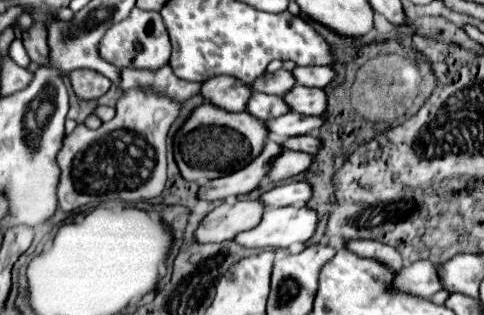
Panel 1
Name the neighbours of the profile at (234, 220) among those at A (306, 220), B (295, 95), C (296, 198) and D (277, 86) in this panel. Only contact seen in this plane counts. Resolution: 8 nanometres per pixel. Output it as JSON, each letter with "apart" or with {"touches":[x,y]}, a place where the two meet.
{"A":{"touches":[250,227]},"B":"apart","C":{"touches":[262,202]},"D":"apart"}

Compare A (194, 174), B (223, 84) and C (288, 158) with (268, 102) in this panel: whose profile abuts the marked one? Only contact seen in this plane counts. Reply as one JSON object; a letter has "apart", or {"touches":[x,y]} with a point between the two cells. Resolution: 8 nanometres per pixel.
{"A":{"touches":[253,116]},"B":{"touches":[247,101]},"C":"apart"}

